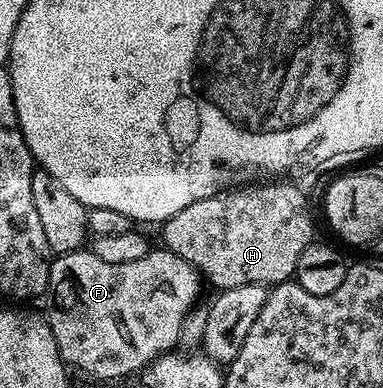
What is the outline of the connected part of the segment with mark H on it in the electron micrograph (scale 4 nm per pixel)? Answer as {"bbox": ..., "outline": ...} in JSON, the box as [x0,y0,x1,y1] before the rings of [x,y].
{"bbox":[160,183,313,290],"outline":[[[252,183],[247,187],[233,187],[222,193],[215,193],[206,199],[182,207],[162,223],[160,233],[163,248],[174,255],[186,259],[205,282],[213,285],[213,290],[237,289],[247,285],[271,287],[287,281],[296,272],[298,255],[313,244],[312,217],[308,214],[308,201],[296,185],[276,185],[280,183]]]}

